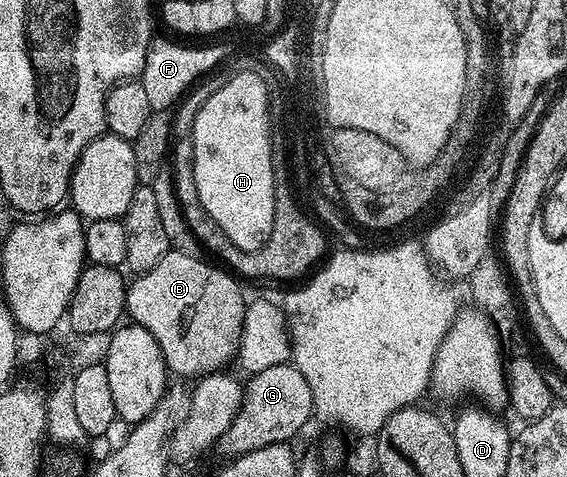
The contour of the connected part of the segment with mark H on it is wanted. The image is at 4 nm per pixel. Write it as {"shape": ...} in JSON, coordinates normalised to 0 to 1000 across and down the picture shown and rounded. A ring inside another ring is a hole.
{"shape":[[[422,147],[411,164],[399,168],[399,176],[392,176],[392,184],[384,184],[384,193],[377,193],[377,201],[370,201],[370,210],[363,210],[363,218],[356,218],[349,243],[339,256],[342,377],[349,384],[349,411],[356,419],[356,436],[363,436],[370,461],[377,461],[377,470],[384,470],[384,478],[392,478],[392,486],[399,486],[402,501],[413,512],[420,512],[420,520],[429,524],[451,524],[459,520],[459,507],[466,507],[466,499],[473,503],[473,474],[480,478],[480,447],[483,447],[480,365],[473,365],[473,281],[466,281],[466,180],[459,180],[459,174],[462,174],[459,161],[444,164],[444,155],[434,153],[432,147]]]}

